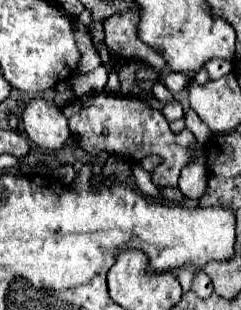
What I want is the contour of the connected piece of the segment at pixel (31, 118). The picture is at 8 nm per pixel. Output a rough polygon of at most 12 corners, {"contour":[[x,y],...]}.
{"contour":[[53,102],[25,106],[27,136],[47,150],[71,138],[67,118]]}

